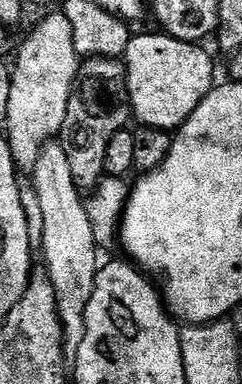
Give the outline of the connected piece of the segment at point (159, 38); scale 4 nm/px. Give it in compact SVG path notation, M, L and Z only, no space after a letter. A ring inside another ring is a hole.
M132 34L125 56L127 88L134 118L142 126L174 132L216 86L215 63L198 42L158 34Z

